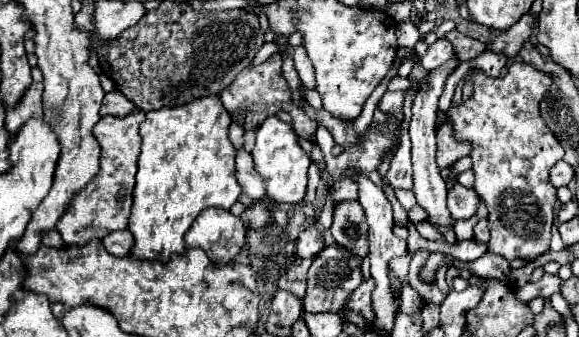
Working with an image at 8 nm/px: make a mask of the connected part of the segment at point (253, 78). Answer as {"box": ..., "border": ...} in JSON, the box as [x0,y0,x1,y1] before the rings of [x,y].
{"box":[219,53,317,141],"border":[[[279,53],[271,55],[271,57],[269,57],[265,63],[261,63],[259,67],[243,69],[243,71],[237,75],[235,83],[231,83],[231,87],[223,89],[219,97],[221,97],[223,107],[231,113],[231,117],[235,117],[235,119],[243,125],[243,129],[259,127],[267,117],[271,117],[271,115],[275,115],[277,111],[283,109],[283,111],[287,111],[287,113],[293,117],[293,127],[295,127],[295,131],[297,131],[299,137],[303,137],[303,139],[307,139],[307,141],[309,141],[311,137],[315,137],[317,123],[315,123],[311,117],[307,117],[307,113],[305,113],[301,107],[297,107],[297,105],[291,103],[291,91],[289,91],[289,87],[287,87],[287,81],[285,81],[283,75],[281,75],[281,55],[279,55]]]}

